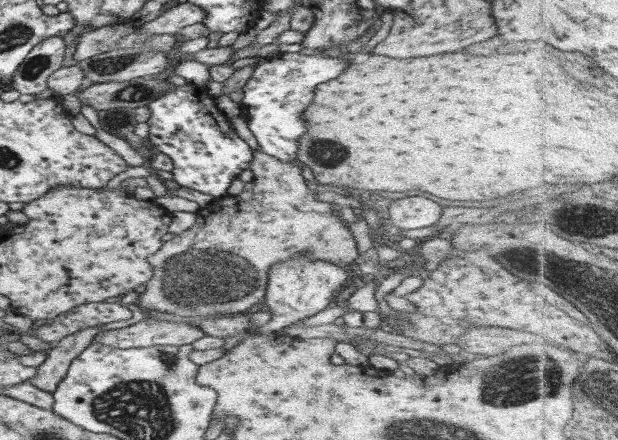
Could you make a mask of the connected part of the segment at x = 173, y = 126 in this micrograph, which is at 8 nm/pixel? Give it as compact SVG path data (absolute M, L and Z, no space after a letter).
M192 83L172 87L164 95L152 100L145 107L150 110L146 119L149 127L147 141L156 152L164 153L172 160L172 180L182 187L194 189L213 198L226 195L230 182L243 170L248 169L252 150L240 139L229 125L229 120L216 108L214 97L207 93L207 86Z

